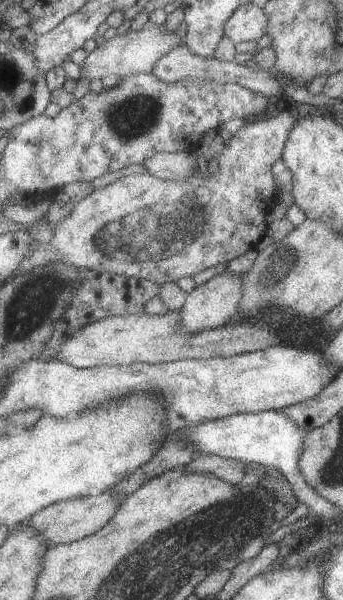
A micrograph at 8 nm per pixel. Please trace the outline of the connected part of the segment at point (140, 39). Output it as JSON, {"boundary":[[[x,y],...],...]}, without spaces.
{"boundary":[[[146,22],[142,28],[131,31],[123,27],[116,36],[106,39],[84,58],[82,66],[79,66],[80,77],[88,80],[101,79],[108,74],[114,74],[119,78],[129,77],[138,73],[150,73],[156,66],[156,62],[167,52],[182,46],[182,42],[174,30],[164,30],[164,24],[155,25]]]}

